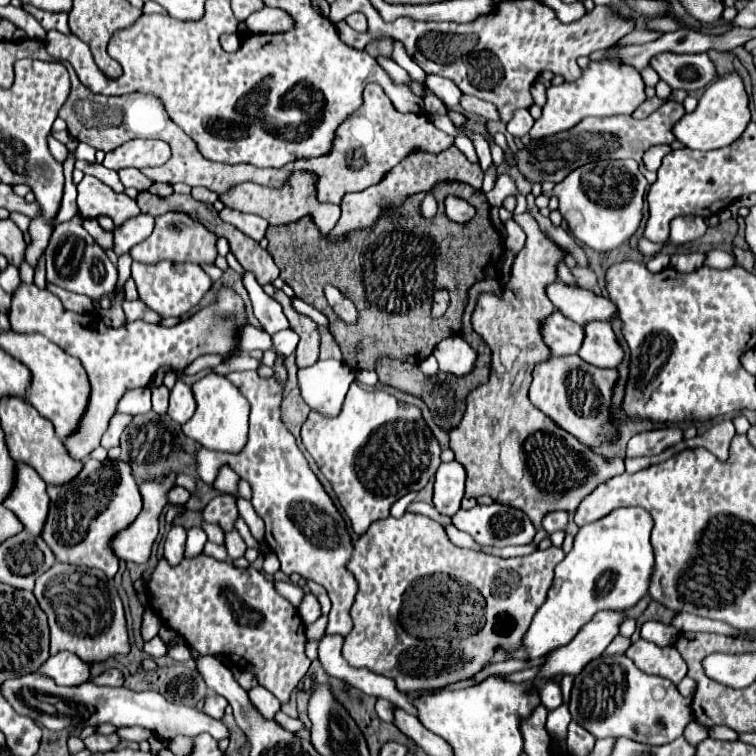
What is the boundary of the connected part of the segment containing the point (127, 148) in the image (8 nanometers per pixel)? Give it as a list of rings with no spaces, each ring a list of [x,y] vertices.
[[[133,139],[125,145],[109,151],[103,159],[107,169],[121,169],[121,167],[157,167],[163,165],[171,157],[170,146],[158,139]]]

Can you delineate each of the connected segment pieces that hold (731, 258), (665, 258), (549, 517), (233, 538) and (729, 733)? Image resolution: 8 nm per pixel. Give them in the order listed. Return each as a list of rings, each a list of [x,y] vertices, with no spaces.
[[[713,249],[713,251],[707,253],[705,265],[715,267],[715,269],[731,269],[731,267],[737,265],[737,261],[735,261],[735,255],[733,253],[725,253],[721,249]]]
[[[658,253],[647,263],[647,269],[653,273],[657,273],[661,271],[661,269],[665,269],[665,267],[669,266],[670,256],[664,253]]]
[[[553,511],[547,513],[543,519],[543,529],[547,533],[555,533],[555,531],[565,531],[567,529],[567,521],[569,521],[569,513],[567,511]]]
[[[233,529],[233,531],[225,533],[225,549],[227,549],[227,553],[229,553],[229,559],[233,561],[233,559],[243,557],[243,553],[245,553],[247,545],[243,543],[241,535],[239,535],[239,533]]]
[[[711,727],[709,729],[709,737],[721,739],[721,741],[735,741],[737,733],[733,729],[729,729],[729,727]]]

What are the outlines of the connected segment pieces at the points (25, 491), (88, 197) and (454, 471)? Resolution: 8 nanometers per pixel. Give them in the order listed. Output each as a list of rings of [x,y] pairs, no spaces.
[[[17,463],[17,481],[15,481],[15,485],[17,487],[13,487],[11,495],[5,499],[3,505],[17,515],[17,519],[23,523],[25,531],[29,531],[31,535],[41,535],[43,525],[47,521],[47,513],[49,513],[49,495],[45,493],[43,479],[37,475],[37,471],[33,467]]]
[[[85,175],[83,181],[77,185],[77,191],[77,207],[81,217],[85,219],[107,215],[115,223],[121,223],[125,217],[141,213],[137,203],[129,195],[115,193],[111,187],[103,185],[95,177]]]
[[[457,461],[441,463],[435,473],[435,495],[433,495],[435,509],[443,515],[453,517],[461,507],[463,491],[465,491],[463,465]]]

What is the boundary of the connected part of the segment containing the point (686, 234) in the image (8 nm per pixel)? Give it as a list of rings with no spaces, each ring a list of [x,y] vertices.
[[[675,217],[671,221],[671,233],[669,233],[669,241],[675,245],[681,243],[689,243],[699,239],[705,233],[707,225],[703,221],[703,217]]]

